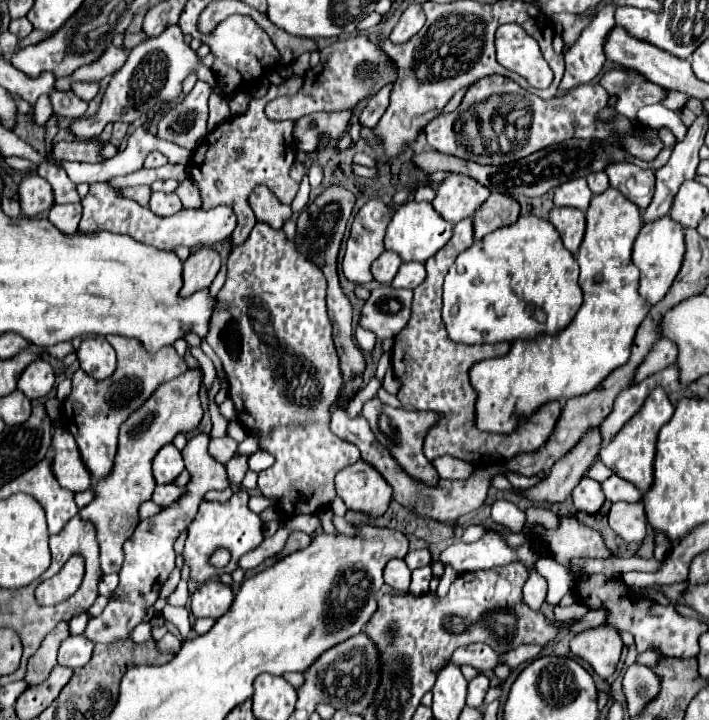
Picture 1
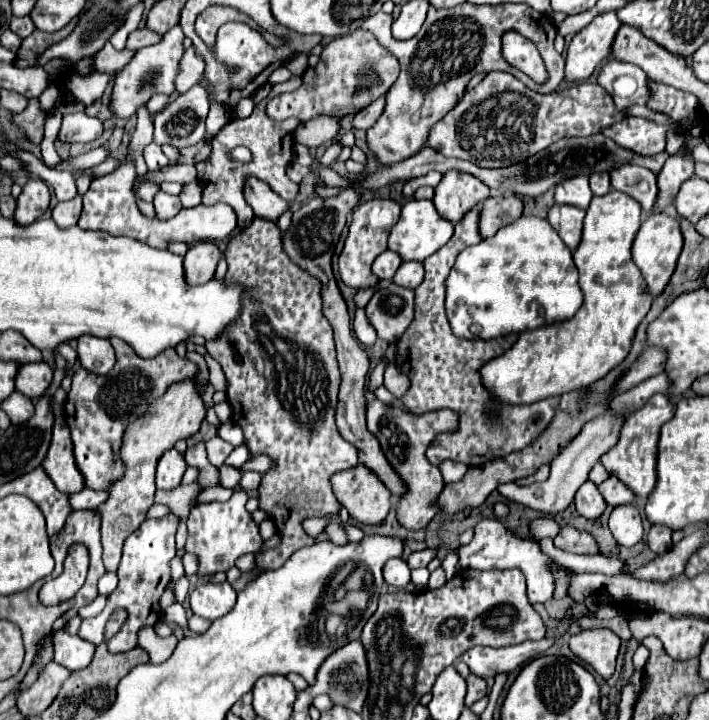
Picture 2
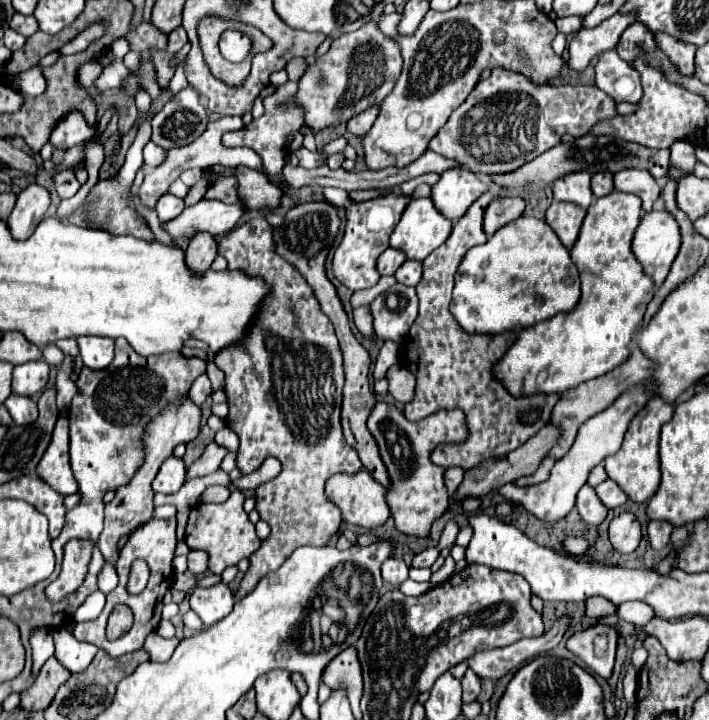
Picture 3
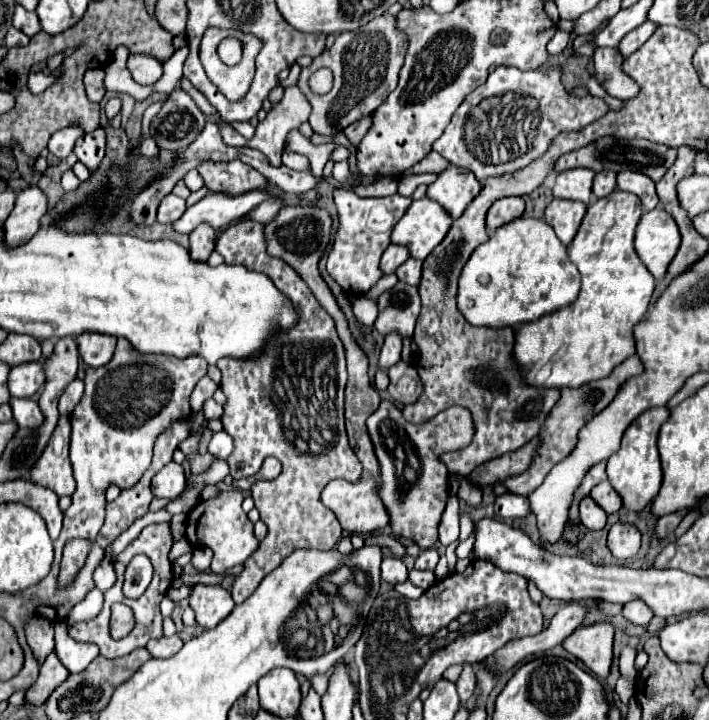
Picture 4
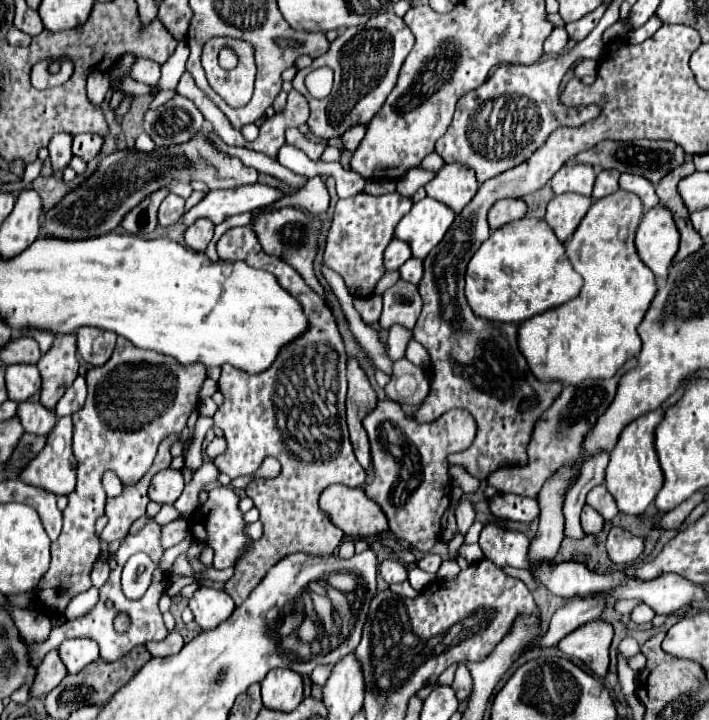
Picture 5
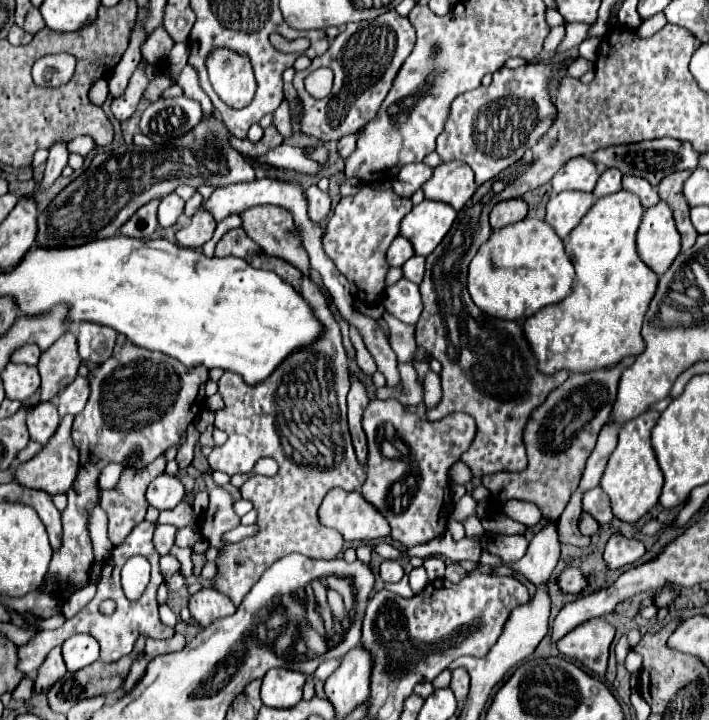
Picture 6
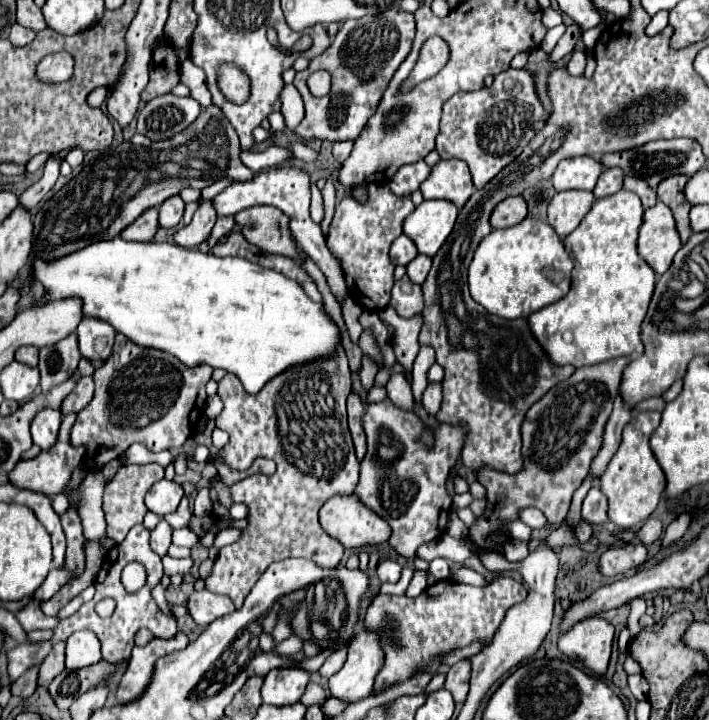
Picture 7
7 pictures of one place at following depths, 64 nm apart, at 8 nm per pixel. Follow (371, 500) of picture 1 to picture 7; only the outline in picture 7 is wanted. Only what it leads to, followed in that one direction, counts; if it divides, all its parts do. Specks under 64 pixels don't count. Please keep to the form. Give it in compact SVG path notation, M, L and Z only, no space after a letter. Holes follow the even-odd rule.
M350 494L350 496L332 496L320 510L320 524L326 534L340 540L340 544L346 550L358 550L372 544L384 544L390 538L390 526L384 522L378 514L374 514L370 508L362 506L362 502Z

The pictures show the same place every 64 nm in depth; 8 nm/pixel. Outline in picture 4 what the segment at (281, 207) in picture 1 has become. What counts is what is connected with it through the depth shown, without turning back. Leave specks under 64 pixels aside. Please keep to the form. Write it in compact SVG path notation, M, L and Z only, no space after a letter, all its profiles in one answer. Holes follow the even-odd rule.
M206 160L196 170L206 182L206 188L210 192L222 190L238 196L250 190L266 190L266 184L268 184L268 180L260 172L242 164L240 160L232 160L232 162Z

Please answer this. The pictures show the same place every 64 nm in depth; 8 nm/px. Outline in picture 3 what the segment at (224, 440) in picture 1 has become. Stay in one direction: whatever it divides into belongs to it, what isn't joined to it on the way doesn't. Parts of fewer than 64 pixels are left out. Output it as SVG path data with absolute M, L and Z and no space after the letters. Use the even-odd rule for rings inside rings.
M214 442L208 444L206 450L204 450L204 454L188 468L186 476L188 476L188 478L196 478L196 476L206 476L206 474L216 472L224 456L226 456L226 452L224 452L220 446L216 446Z

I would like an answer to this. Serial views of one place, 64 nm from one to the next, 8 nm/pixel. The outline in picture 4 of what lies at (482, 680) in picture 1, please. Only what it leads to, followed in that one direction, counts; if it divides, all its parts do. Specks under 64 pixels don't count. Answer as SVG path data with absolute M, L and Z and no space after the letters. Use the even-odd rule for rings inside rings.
M470 664L462 666L462 674L456 680L456 688L458 688L458 696L460 696L462 702L466 702L474 694L474 690L476 690L476 674L474 674Z

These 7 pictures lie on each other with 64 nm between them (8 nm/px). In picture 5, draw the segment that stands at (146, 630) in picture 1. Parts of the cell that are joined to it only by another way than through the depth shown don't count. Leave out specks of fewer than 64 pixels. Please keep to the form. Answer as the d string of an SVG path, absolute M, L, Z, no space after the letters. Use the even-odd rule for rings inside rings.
M172 632L162 642L150 642L150 644L146 644L146 648L148 648L148 652L152 656L170 656L170 654L176 654L182 646L184 646L184 640L182 640L182 636L178 632Z

